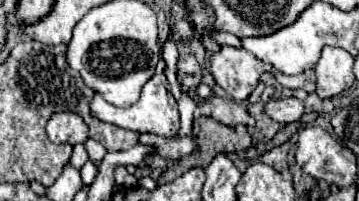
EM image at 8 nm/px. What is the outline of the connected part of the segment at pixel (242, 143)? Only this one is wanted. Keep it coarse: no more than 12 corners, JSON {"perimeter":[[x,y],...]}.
{"perimeter":[[196,117],[192,133],[198,151],[160,175],[172,183],[192,167],[206,169],[220,153],[252,145],[244,125],[236,129],[212,117]]}

